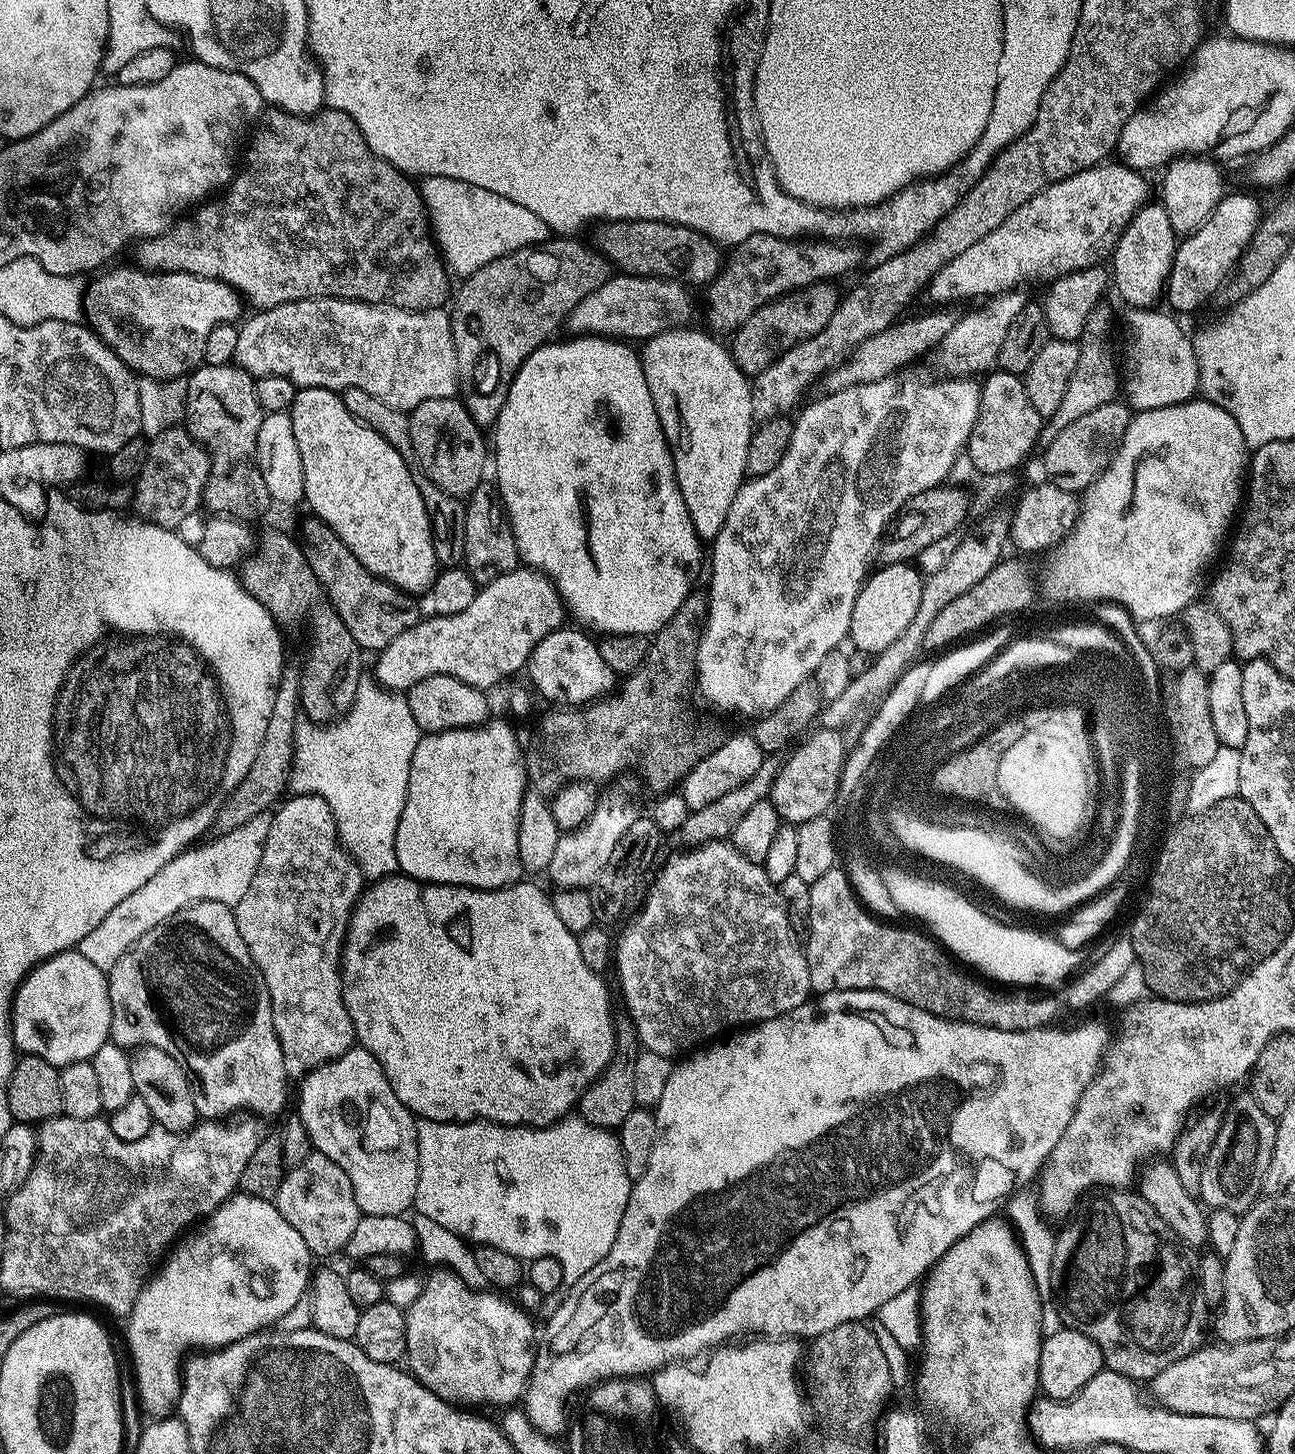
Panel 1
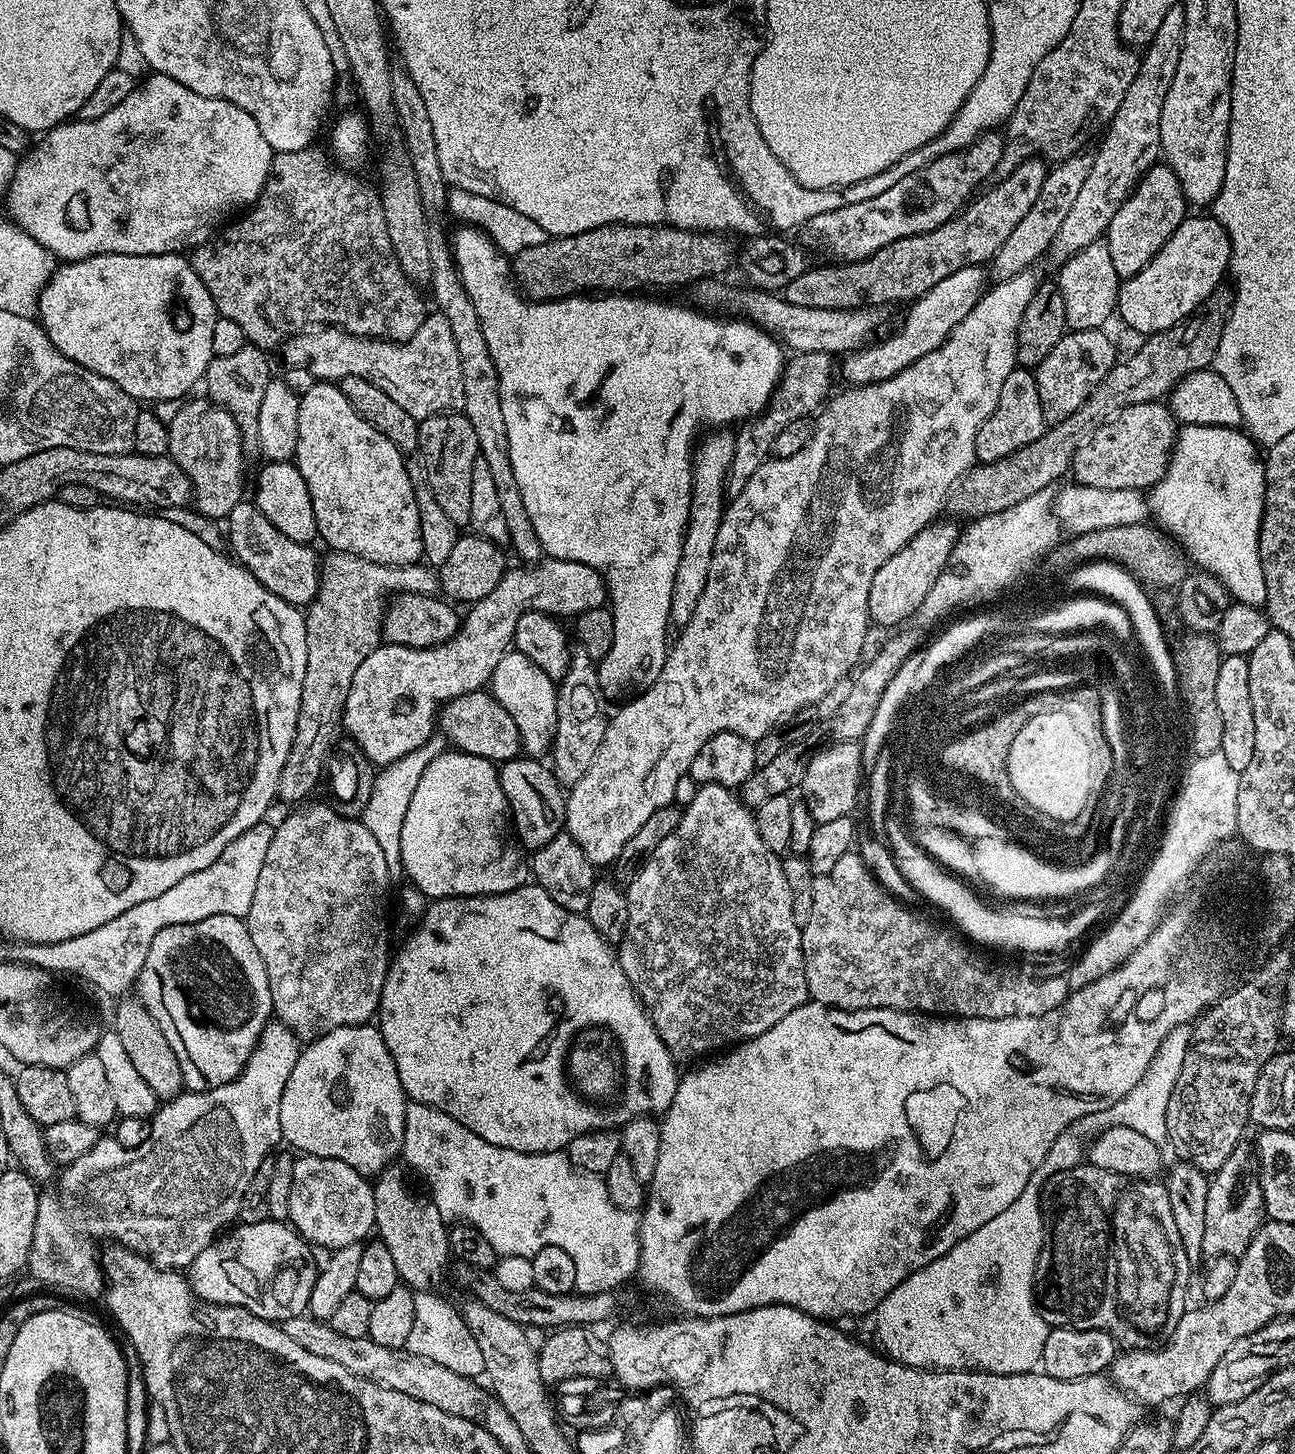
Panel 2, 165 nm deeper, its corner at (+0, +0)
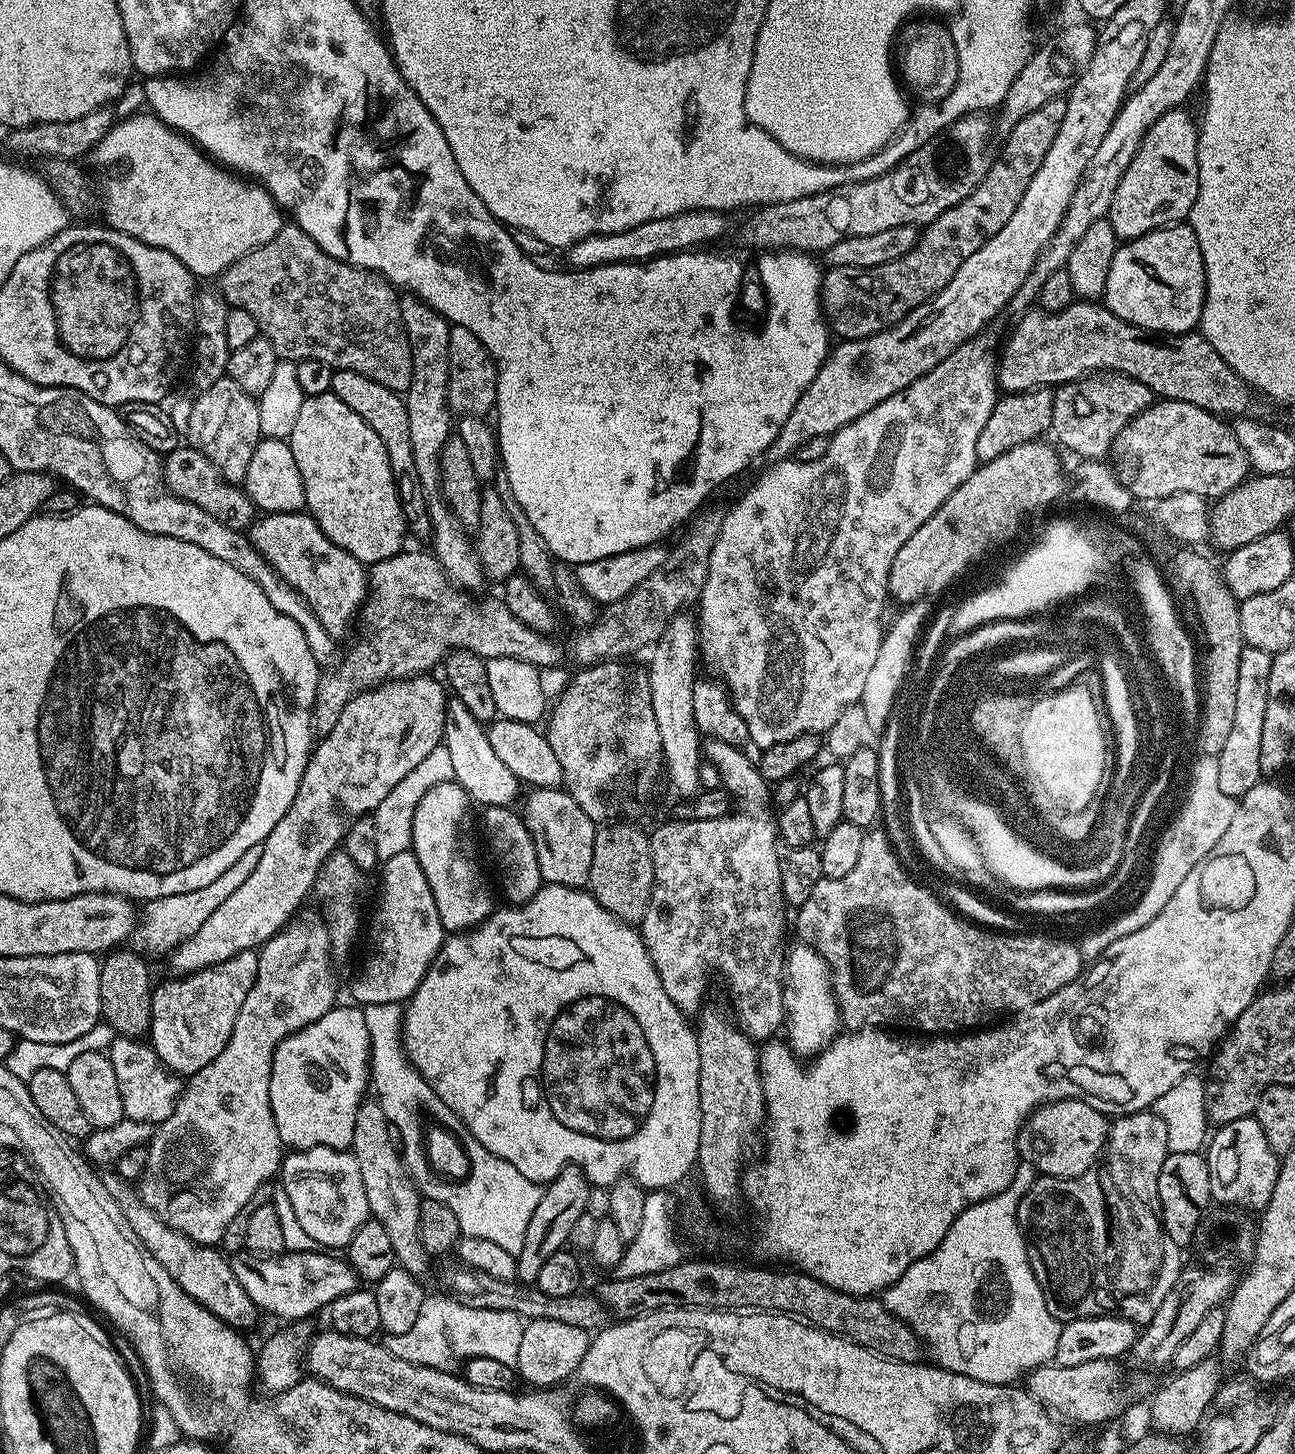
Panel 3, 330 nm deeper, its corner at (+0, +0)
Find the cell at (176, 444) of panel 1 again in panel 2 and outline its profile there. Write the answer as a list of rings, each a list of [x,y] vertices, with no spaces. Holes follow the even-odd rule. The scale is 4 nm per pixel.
[[[211,398],[203,399],[189,399],[182,406],[182,410],[175,415],[174,420],[167,424],[170,434],[168,455],[174,462],[178,462],[178,466],[182,466],[186,478],[190,478],[192,500],[194,505],[196,504],[197,510],[212,520],[223,521],[230,514],[230,510],[234,510],[234,506],[238,506],[245,499],[244,463],[246,463],[246,457],[238,430],[238,422],[234,422],[230,413],[220,404],[214,403]]]

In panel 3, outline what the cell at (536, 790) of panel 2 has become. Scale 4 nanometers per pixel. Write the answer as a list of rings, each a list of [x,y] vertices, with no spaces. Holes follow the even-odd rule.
[[[449,699],[446,703],[446,722],[444,723],[444,739],[442,747],[450,750],[450,759],[454,766],[452,780],[461,784],[466,790],[469,801],[480,803],[480,806],[493,808],[502,806],[507,808],[515,805],[522,796],[522,783],[516,777],[514,770],[494,755],[494,749],[490,747],[490,738],[485,725],[458,699]]]

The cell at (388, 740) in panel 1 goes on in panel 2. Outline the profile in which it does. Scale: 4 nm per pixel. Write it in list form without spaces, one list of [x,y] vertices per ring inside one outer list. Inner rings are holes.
[[[433,734],[418,750],[410,750],[406,758],[398,758],[398,762],[383,765],[376,772],[374,790],[370,794],[370,802],[366,802],[364,807],[363,822],[374,834],[378,846],[382,846],[382,854],[386,854],[386,866],[394,874],[403,873],[402,866],[402,818],[406,818],[406,806],[410,806],[410,797],[414,795],[414,790],[422,778],[422,770],[434,762],[446,751],[446,741],[443,735]]]

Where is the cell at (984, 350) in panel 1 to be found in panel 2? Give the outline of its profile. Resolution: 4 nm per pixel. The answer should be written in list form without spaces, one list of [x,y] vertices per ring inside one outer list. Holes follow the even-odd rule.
[[[1178,2],[1170,6],[1154,38],[1143,49],[1138,74],[1134,74],[1134,82],[1130,82],[1130,90],[1126,90],[1122,106],[1118,106],[1114,118],[1103,129],[1104,141],[1100,149],[1095,149],[1090,174],[1086,174],[1086,182],[1052,243],[1050,257],[1053,265],[1065,264],[1070,257],[1078,254],[1078,250],[1101,239],[1108,231],[1110,218],[1118,214],[1118,206],[1126,202],[1136,183],[1161,159],[1162,102],[1170,90],[1170,82],[1174,82],[1174,70],[1178,70],[1178,58],[1182,58],[1182,38],[1185,34],[1186,14],[1183,3]]]

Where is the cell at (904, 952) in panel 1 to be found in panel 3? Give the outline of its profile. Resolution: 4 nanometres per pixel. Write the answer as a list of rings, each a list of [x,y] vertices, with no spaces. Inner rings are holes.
[[[876,826],[865,831],[862,838],[862,855],[854,865],[854,870],[850,870],[850,874],[846,874],[846,878],[841,880],[820,880],[818,886],[814,886],[814,894],[806,898],[801,908],[795,909],[796,932],[800,935],[797,937],[812,947],[832,970],[832,992],[836,995],[836,1005],[840,1008],[840,1018],[845,1029],[859,1030],[887,1026],[892,1030],[917,1028],[920,1031],[917,1033],[920,1034],[960,1034],[965,1030],[980,1030],[985,1026],[995,1025],[1001,1018],[1011,1017],[1017,1012],[1042,1002],[1042,998],[1050,998],[1050,994],[1062,990],[1062,986],[1080,977],[1086,962],[1080,957],[1079,947],[1071,939],[1001,934],[999,931],[980,927],[977,923],[972,923],[969,919],[957,915],[936,892],[927,892],[922,885],[915,884],[915,882],[917,881],[913,874],[900,864],[896,851],[888,839],[888,833],[883,827]]]

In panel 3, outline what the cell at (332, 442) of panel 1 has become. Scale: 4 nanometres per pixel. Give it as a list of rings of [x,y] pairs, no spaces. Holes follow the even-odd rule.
[[[331,391],[306,396],[287,441],[302,474],[307,511],[334,546],[342,546],[366,566],[402,551],[406,537],[402,492],[396,486],[386,446],[342,398]]]

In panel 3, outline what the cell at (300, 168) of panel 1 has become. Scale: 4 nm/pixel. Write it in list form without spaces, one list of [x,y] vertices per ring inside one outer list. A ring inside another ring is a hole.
[[[295,222],[285,223],[284,228],[278,230],[278,234],[274,238],[270,238],[270,242],[250,250],[250,254],[246,254],[242,258],[238,258],[238,262],[234,262],[227,270],[220,273],[218,283],[220,283],[218,291],[229,306],[247,310],[254,318],[254,322],[258,322],[260,335],[268,339],[270,346],[274,346],[279,359],[295,362],[306,358],[318,358],[318,362],[326,362],[326,366],[330,366],[334,370],[338,368],[354,370],[358,374],[366,374],[366,378],[374,378],[374,382],[382,382],[382,386],[386,386],[390,390],[401,394],[407,393],[412,377],[412,359],[410,358],[410,342],[406,338],[406,330],[402,326],[400,296],[397,289],[376,272],[370,272],[366,268],[356,268],[343,259],[326,254],[326,250],[322,250],[322,246],[318,246],[318,242],[314,242],[314,238],[310,238],[310,234],[306,234],[306,230],[299,228]]]

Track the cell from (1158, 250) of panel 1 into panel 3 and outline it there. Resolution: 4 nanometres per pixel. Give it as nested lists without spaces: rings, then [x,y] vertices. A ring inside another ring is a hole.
[[[1183,107],[1171,108],[1142,138],[1130,166],[1126,166],[1126,174],[1122,174],[1122,182],[1118,182],[1118,190],[1114,190],[1114,202],[1110,202],[1107,220],[1114,226],[1117,241],[1133,240],[1147,232],[1159,228],[1167,228],[1170,224],[1187,221],[1190,210],[1198,198],[1198,142],[1200,133],[1195,119],[1184,113]]]

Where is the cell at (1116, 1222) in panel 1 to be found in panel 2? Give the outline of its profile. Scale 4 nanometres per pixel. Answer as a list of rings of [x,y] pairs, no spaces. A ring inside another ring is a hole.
[[[1087,1162],[1081,1164],[1079,1168],[1054,1174],[1049,1180],[1044,1181],[1040,1190],[1040,1210],[1046,1221],[1046,1243],[1036,1263],[1034,1295],[1040,1309],[1040,1317],[1051,1327],[1103,1330],[1109,1332],[1115,1338],[1117,1345],[1124,1350],[1150,1348],[1154,1342],[1171,1336],[1186,1310],[1187,1304],[1184,1303],[1188,1300],[1188,1279],[1194,1274],[1194,1268],[1187,1260],[1186,1250],[1183,1249],[1182,1239],[1179,1238],[1165,1185],[1160,1182],[1152,1183],[1156,1182],[1129,1182],[1125,1177],[1110,1170],[1095,1168],[1093,1164]]]

